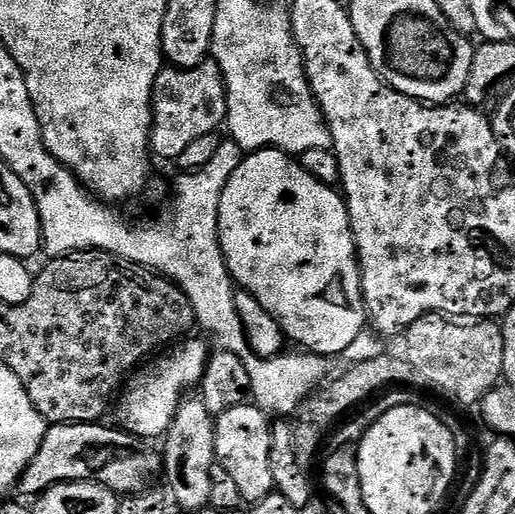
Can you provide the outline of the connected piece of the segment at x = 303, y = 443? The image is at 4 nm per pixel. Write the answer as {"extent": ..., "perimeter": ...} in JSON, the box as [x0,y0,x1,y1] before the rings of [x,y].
{"extent":[292,354,422,469],"perimeter":[[[387,354],[380,358],[368,358],[368,362],[349,365],[343,376],[335,375],[333,379],[322,385],[317,392],[313,392],[307,400],[298,407],[292,417],[294,441],[296,442],[296,459],[304,469],[311,467],[314,455],[326,436],[326,431],[341,418],[345,412],[353,410],[357,404],[362,404],[373,392],[386,388],[389,384],[422,384],[416,366],[412,366],[401,355]]]}

